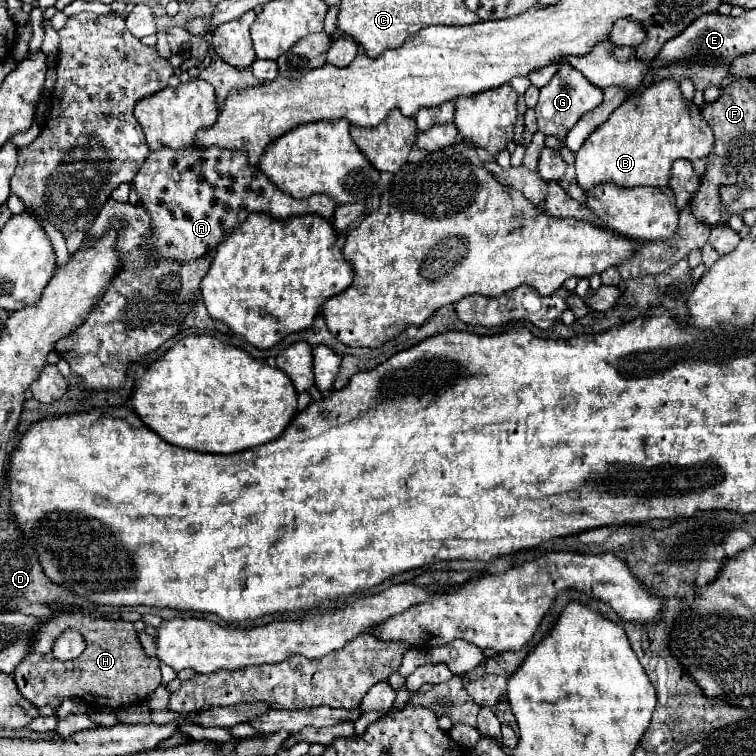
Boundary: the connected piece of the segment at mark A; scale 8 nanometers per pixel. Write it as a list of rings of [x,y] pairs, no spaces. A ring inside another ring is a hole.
[[[162,147],[160,151],[152,151],[144,165],[140,167],[138,175],[132,181],[140,205],[150,215],[150,235],[146,237],[146,247],[152,257],[156,259],[174,259],[174,261],[192,261],[208,255],[214,247],[218,247],[226,233],[232,231],[236,225],[246,221],[250,213],[266,213],[272,219],[286,219],[292,215],[306,215],[314,213],[324,219],[330,219],[334,213],[336,203],[328,195],[310,195],[306,199],[292,199],[288,193],[282,193],[266,175],[262,175],[260,167],[250,165],[246,151],[232,151],[222,147],[184,147],[184,149],[170,149]]]

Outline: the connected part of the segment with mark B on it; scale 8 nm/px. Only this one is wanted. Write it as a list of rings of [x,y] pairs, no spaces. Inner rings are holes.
[[[664,79],[660,83],[650,85],[638,95],[628,97],[616,111],[608,117],[606,123],[602,123],[592,135],[584,141],[584,145],[576,153],[576,183],[590,191],[604,183],[614,183],[618,187],[668,187],[672,163],[676,159],[700,159],[708,157],[714,151],[714,133],[710,123],[702,117],[702,111],[688,103],[678,87],[678,81]]]

